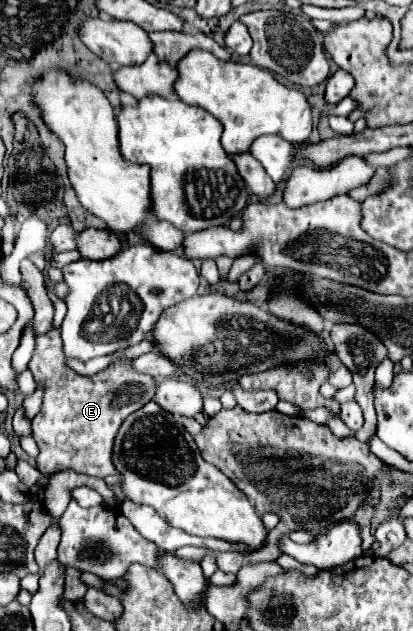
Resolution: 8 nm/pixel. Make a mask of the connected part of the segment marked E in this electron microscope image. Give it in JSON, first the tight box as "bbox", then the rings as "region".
{"bbox":[30,329,156,479],"region":[[[60,329],[38,335],[36,355],[30,361],[30,371],[36,383],[44,385],[42,409],[32,419],[34,439],[40,447],[36,469],[44,477],[72,469],[76,473],[104,479],[116,473],[112,463],[112,449],[122,421],[154,399],[156,379],[138,373],[132,367],[132,359],[116,359],[94,377],[78,375],[66,365],[64,359]]]}

